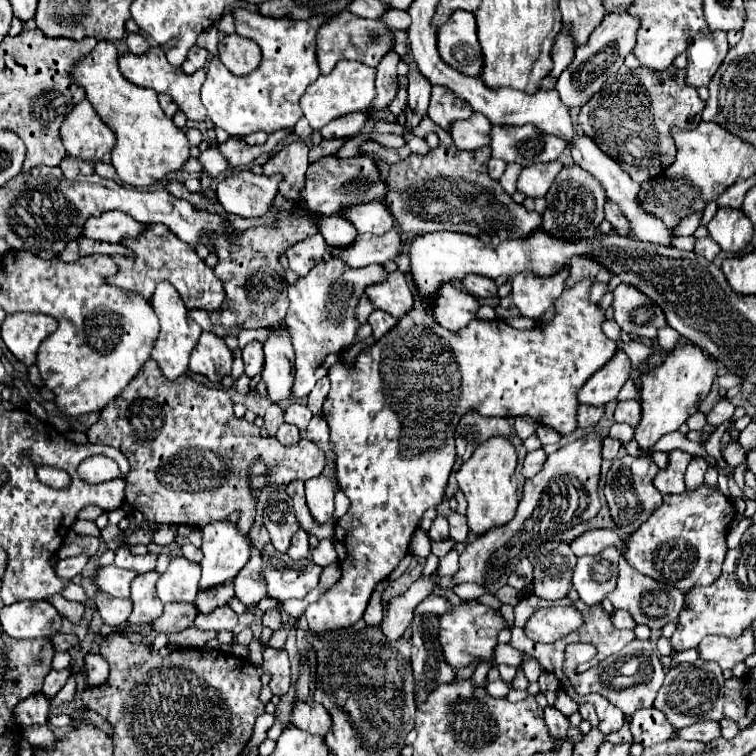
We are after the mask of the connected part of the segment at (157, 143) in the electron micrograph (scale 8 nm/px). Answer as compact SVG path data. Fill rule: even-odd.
M98 41L96 49L72 67L72 75L74 81L86 89L86 97L98 115L116 133L112 165L124 183L132 187L152 187L158 181L166 181L170 173L182 171L184 163L190 159L186 133L164 115L156 91L138 87L120 73L118 53L112 41Z

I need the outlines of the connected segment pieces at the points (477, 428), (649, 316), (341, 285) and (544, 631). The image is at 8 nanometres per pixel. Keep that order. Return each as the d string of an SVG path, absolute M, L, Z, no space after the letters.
M476 411L466 413L458 427L456 427L456 453L462 461L470 459L470 455L474 453L474 447L478 447L478 443L484 443L490 437L506 437L512 439L514 437L514 429L510 427L506 417L482 417Z
M620 283L614 289L612 305L616 323L630 335L640 335L652 341L656 339L656 331L668 325L658 303L628 283Z
M330 259L318 263L306 277L300 277L294 285L288 287L288 315L284 319L286 329L290 331L292 347L296 353L296 381L292 395L296 399L306 397L318 379L322 379L328 369L340 361L344 347L350 345L356 337L358 321L354 309L364 289L372 283L384 281L386 271L382 265L368 265L350 269L340 259Z
M550 607L540 609L526 623L526 635L541 643L552 643L578 631L582 625L582 615L570 607Z

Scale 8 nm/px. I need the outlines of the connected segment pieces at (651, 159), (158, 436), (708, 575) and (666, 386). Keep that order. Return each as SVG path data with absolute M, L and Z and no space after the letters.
M622 65L580 109L578 125L608 157L616 159L636 183L646 183L662 175L676 159L670 129L698 127L702 109L704 101L694 87L686 85L684 69L670 65L666 71L654 75L654 71L646 71L644 67L628 69Z
M148 359L142 371L122 391L122 395L112 399L100 411L100 419L88 429L88 441L112 445L128 457L132 469L126 475L126 503L140 511L148 521L202 529L208 523L222 521L230 513L240 511L242 519L238 519L238 527L240 531L250 531L258 497L248 487L248 467L254 465L258 457L262 457L270 473L270 483L288 485L296 479L308 481L322 475L326 467L326 455L322 455L322 449L308 439L300 439L298 445L286 447L280 445L276 437L262 437L254 423L234 415L232 405L234 403L226 391L208 389L188 375L180 375L176 381L168 381L154 359Z
M700 485L698 491L666 495L660 509L656 509L626 541L626 559L640 573L682 591L690 591L696 585L712 585L720 577L722 561L726 557L726 535L732 517L734 505L720 489Z
M682 345L674 349L664 363L654 369L654 375L642 375L642 419L634 429L634 439L642 449L652 447L662 435L676 431L694 411L700 401L710 393L710 387L718 375L718 361L708 353L702 353L698 345Z

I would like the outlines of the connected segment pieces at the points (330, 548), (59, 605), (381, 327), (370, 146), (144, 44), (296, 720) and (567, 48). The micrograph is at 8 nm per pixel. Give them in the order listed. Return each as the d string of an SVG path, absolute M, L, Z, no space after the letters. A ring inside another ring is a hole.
M322 539L318 543L318 547L314 547L314 551L312 551L312 559L320 567L338 563L338 555L336 555L336 549L334 549L334 541L332 539Z
M61 594L52 595L48 601L54 605L62 617L66 617L69 621L74 621L74 623L78 623L84 615L84 605L66 600Z
M378 309L372 311L370 317L368 317L368 323L370 323L370 327L374 329L374 339L378 341L384 333L388 333L388 331L396 325L396 321L398 321L398 319L386 315L386 311L378 311Z
M367 142L362 145L362 154L363 147L365 147L366 152L373 152L382 161L386 161L386 163L398 163L398 161L402 161L402 159L406 159L406 155L410 155L410 149L404 145L404 147L400 147L400 149L388 149L388 147L382 147L382 145L377 144L376 142Z
M130 33L128 37L126 37L126 45L128 45L128 51L130 53L134 53L134 55L142 55L148 47L150 47L150 43L144 39L144 35L140 35L140 33Z
M302 701L302 703L292 703L290 711L290 725L298 727L302 731L314 733L314 735L326 735L330 729L330 713L316 701Z
M562 29L560 35L556 37L556 45L554 45L554 49L552 49L554 67L552 67L550 75L558 77L558 75L570 65L572 57L574 57L574 45L572 45L572 41L570 41L570 35L566 35L566 31Z

